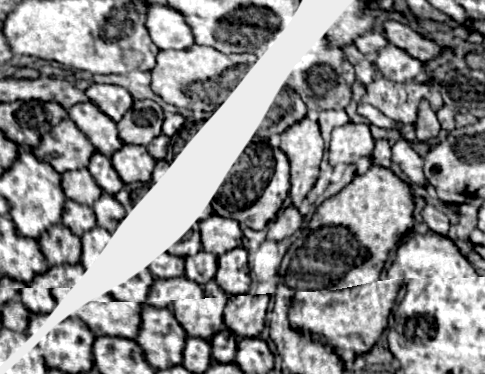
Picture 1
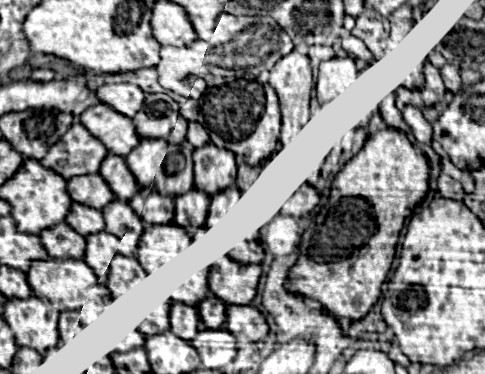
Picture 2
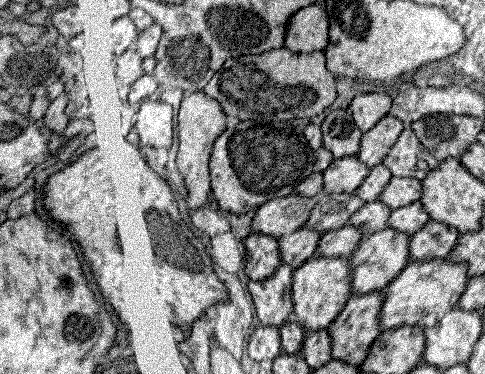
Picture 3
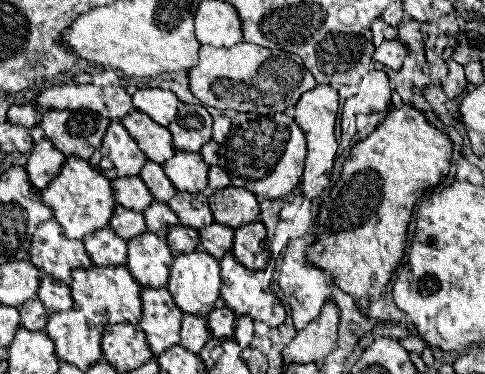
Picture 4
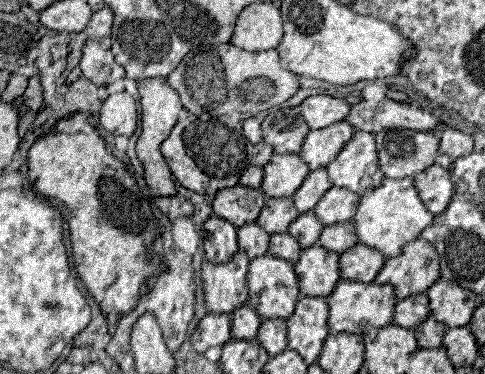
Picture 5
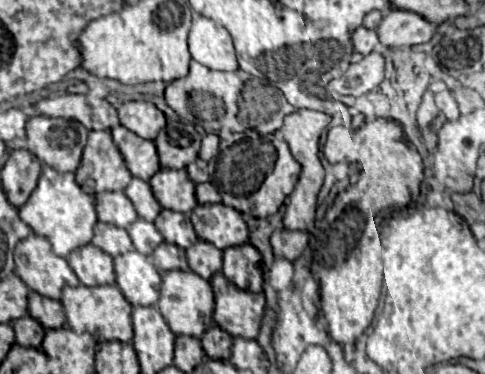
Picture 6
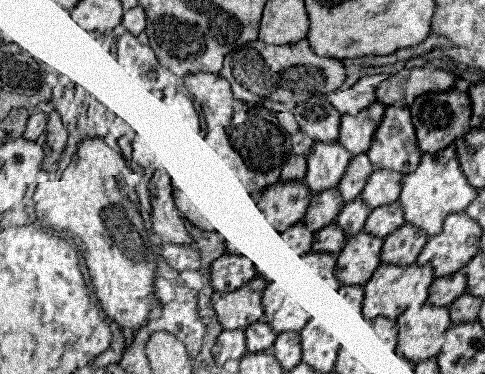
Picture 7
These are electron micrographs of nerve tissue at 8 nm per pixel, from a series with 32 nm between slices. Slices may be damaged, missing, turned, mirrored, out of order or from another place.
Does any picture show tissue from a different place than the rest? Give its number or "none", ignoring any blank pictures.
none

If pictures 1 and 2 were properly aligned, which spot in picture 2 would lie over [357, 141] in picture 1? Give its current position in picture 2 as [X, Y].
[343, 76]

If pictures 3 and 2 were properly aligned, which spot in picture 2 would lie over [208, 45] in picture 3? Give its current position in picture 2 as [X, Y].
[294, 3]

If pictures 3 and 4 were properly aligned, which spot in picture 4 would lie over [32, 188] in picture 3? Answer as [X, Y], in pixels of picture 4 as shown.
[459, 153]

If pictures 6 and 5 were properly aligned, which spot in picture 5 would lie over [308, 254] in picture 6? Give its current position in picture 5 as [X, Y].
[154, 217]

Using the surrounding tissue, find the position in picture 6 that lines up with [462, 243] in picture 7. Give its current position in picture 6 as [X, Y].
[33, 265]

